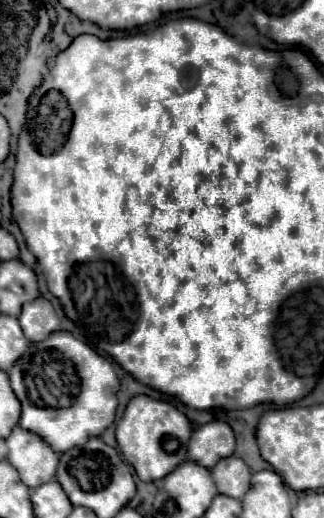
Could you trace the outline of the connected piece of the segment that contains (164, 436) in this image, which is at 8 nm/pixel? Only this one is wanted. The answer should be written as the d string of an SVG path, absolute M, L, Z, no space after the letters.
M137 395L127 403L123 419L117 425L117 443L123 459L135 467L141 481L151 483L169 475L181 461L187 461L187 443L193 433L189 419L171 403Z

